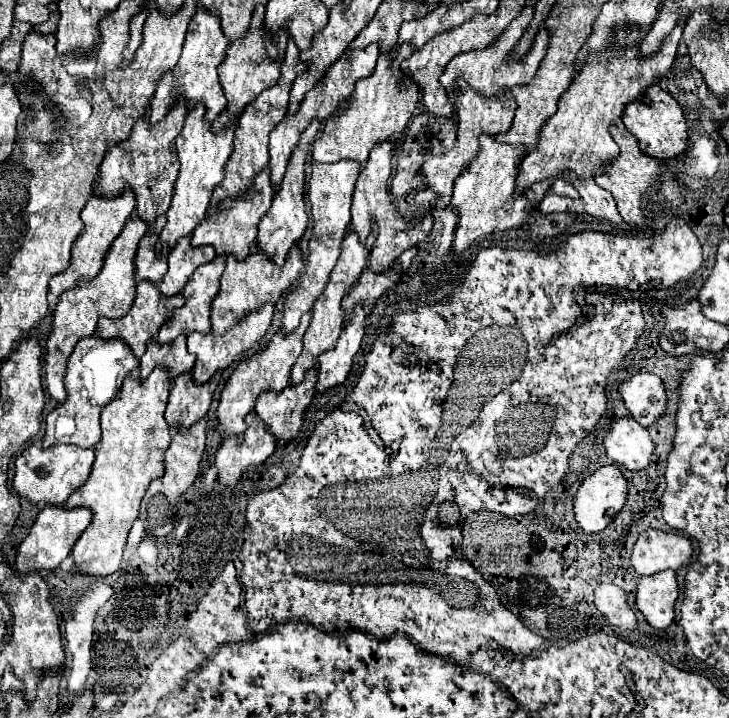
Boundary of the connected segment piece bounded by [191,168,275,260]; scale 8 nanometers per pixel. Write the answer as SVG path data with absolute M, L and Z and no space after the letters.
M261 170L259 176L255 176L253 180L253 188L241 196L239 200L225 200L223 202L223 210L217 216L205 218L191 234L191 246L203 246L203 244L211 244L217 252L217 256L235 256L237 260L245 260L247 254L251 254L253 250L253 242L257 238L257 224L259 220L267 214L267 208L271 208L271 200L273 200L275 192L271 188L269 182L269 170Z

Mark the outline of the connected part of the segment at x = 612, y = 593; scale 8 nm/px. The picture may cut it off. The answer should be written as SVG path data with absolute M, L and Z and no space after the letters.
M603 584L595 588L595 606L607 618L613 628L635 630L637 614L627 602L627 594L611 584Z

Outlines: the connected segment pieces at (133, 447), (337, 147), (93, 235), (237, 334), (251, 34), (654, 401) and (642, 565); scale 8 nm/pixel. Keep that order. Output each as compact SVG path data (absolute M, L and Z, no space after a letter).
M157 366L145 380L127 376L123 380L123 386L121 386L117 398L111 400L101 412L103 436L101 436L101 444L95 450L95 462L93 462L91 476L83 484L83 488L79 488L75 494L69 496L69 500L65 504L67 508L89 508L93 514L91 524L79 536L79 540L75 542L75 546L71 550L73 568L79 574L87 574L93 578L107 578L107 576L115 574L121 566L121 556L123 556L123 548L127 542L129 528L133 526L133 522L139 514L139 502L145 496L151 480L163 476L163 456L171 442L171 432L163 418L167 398L169 398L169 388L171 388L171 378L163 370L163 366Z
M401 46L397 52L397 58L391 62L389 54L381 54L375 66L375 72L355 84L355 92L349 98L347 110L341 114L333 114L323 130L321 136L313 142L311 150L311 164L319 162L337 162L337 160L355 160L361 168L365 168L369 160L369 152L387 140L397 140L403 130L407 128L407 122L411 120L417 100L419 100L419 88L411 80L403 78L401 62L413 52L413 46Z
M125 190L119 198L113 198L113 200L105 200L101 196L95 196L95 192L91 194L85 208L81 210L81 220L83 220L85 228L71 248L71 266L67 272L61 272L59 276L55 276L49 282L49 292L53 296L61 296L65 290L79 286L81 280L93 280L101 272L103 260L111 248L111 242L121 234L123 226L131 220L133 210L135 210L135 196L131 190L129 192Z
M265 304L259 312L249 314L239 326L235 326L233 330L229 330L225 336L213 336L213 334L199 334L193 332L187 336L187 350L191 354L195 354L195 366L193 366L193 380L195 384L205 384L217 370L221 368L229 368L237 362L241 362L249 352L255 352L265 336L265 332L269 330L271 318L273 318L273 306Z
M259 4L253 12L253 18L251 18L251 26L247 30L247 36L243 40L235 40L229 44L227 48L227 56L225 60L221 62L221 66L217 68L219 72L219 82L221 82L221 88L225 92L225 98L227 98L227 106L221 114L221 122L213 122L213 130L215 134L227 130L239 116L241 112L245 110L247 104L251 104L251 100L255 100L263 90L271 88L277 84L277 78L279 78L279 66L283 62L283 56L279 60L271 60L267 56L267 50L265 50L265 40L263 40L263 18L265 18L265 6Z
M635 374L619 386L619 392L631 416L645 428L651 428L667 408L665 384L655 374Z
M649 528L639 534L631 554L631 564L639 576L651 576L669 568L679 570L689 564L691 556L693 546L689 538Z

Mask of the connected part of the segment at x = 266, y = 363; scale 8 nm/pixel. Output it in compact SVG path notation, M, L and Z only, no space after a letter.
M305 314L301 318L299 328L289 334L283 336L283 332L277 332L271 340L271 344L267 346L267 350L257 352L257 354L249 354L237 368L235 372L229 376L221 398L219 398L219 408L217 408L217 418L219 418L219 426L221 426L221 436L235 436L235 438L243 438L243 432L247 428L245 424L245 416L255 408L255 400L261 392L281 392L287 384L289 384L289 370L295 364L297 356L301 354L303 348L303 334L307 330L311 322L311 316Z

